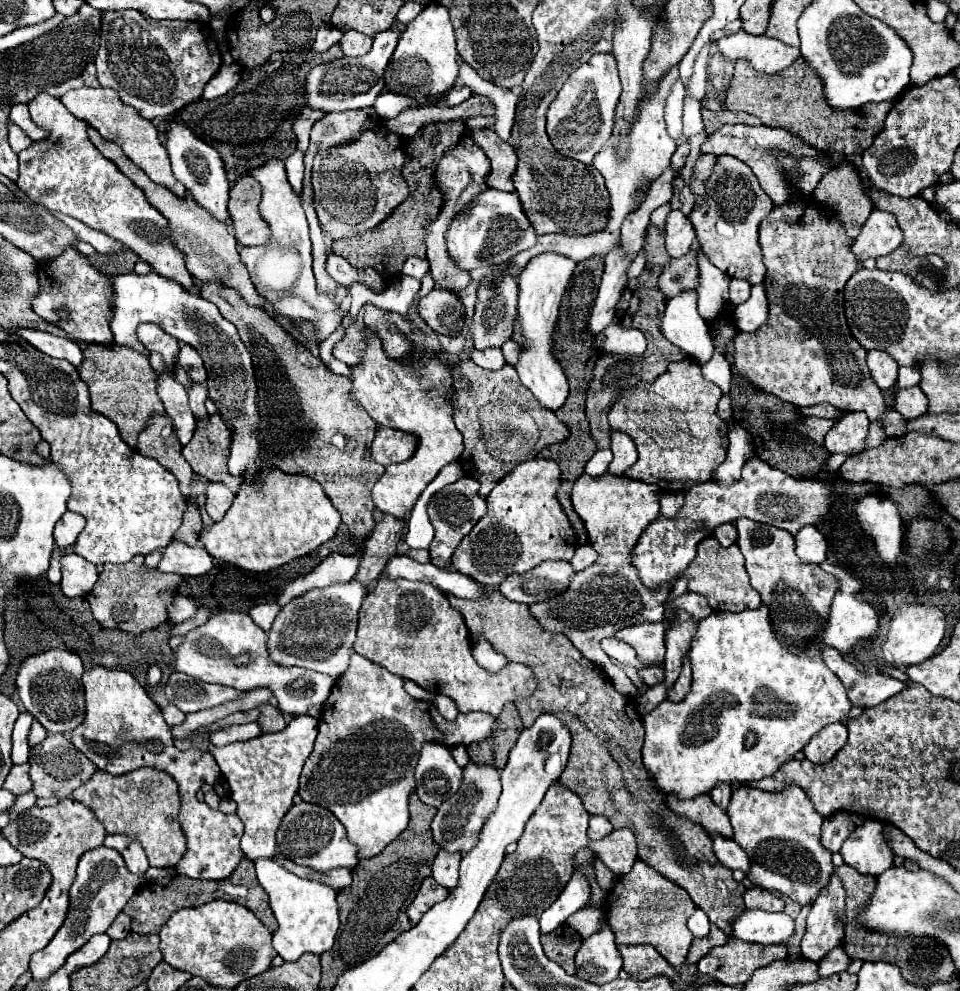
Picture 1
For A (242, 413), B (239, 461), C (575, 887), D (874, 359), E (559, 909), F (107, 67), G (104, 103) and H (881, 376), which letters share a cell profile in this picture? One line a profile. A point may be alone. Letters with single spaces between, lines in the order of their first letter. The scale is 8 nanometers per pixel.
A B
C E
D H
F
G

